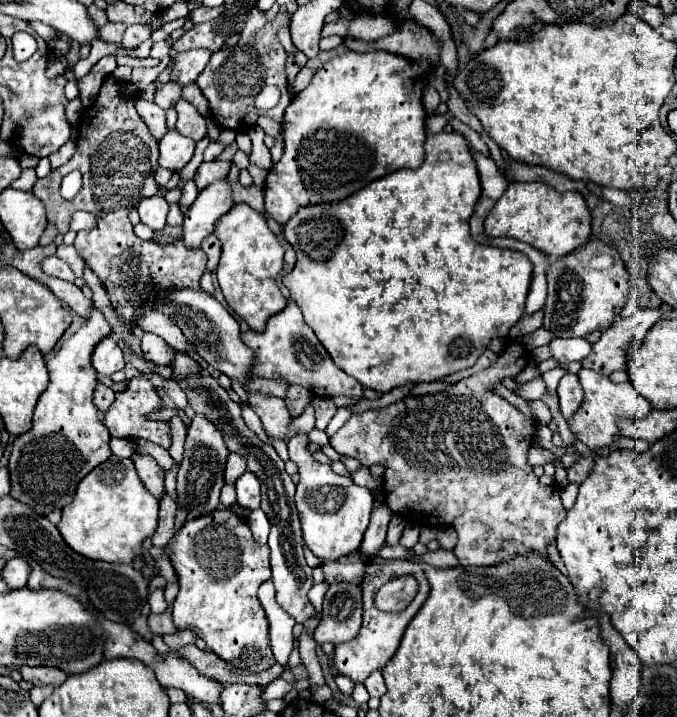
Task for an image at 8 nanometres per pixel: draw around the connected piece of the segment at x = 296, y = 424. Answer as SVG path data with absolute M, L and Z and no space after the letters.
M309 403L309 405L305 407L305 411L291 421L289 433L287 433L285 439L293 437L293 433L297 433L297 431L311 431L313 427L315 427L315 409L313 409L313 405Z

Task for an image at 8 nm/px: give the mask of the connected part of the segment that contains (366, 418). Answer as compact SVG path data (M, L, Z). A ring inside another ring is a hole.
M509 343L491 367L451 385L447 391L425 397L411 395L387 409L351 415L351 419L333 435L333 449L339 455L353 457L365 467L375 463L387 467L385 493L393 513L415 525L425 525L427 521L431 525L439 523L455 527L459 541L453 553L457 555L459 565L491 567L511 561L517 555L527 555L529 551L549 559L547 547L555 539L555 529L565 517L561 491L555 485L543 487L527 461L537 427L517 407L511 407L491 391L491 385L517 375L527 363L527 349L519 343Z

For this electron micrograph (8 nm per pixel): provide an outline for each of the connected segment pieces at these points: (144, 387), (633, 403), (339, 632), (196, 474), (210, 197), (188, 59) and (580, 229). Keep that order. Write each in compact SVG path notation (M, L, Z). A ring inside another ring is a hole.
M135 375L129 381L129 389L123 393L117 393L115 403L109 407L109 411L103 417L103 425L109 429L111 437L121 437L121 439L145 439L151 441L163 449L171 447L171 429L169 429L169 421L155 421L149 419L147 415L153 411L163 409L163 401L157 395L157 389L153 387L153 383L149 381L147 375Z
M581 369L577 375L581 379L585 399L583 399L581 407L569 419L569 427L575 431L577 439L581 443L585 443L591 451L607 447L621 437L621 433L617 429L617 417L619 415L643 417L651 411L651 405L647 403L647 399L629 381L627 383L613 383L607 375L601 375L601 373L589 371L589 369Z
M333 583L325 593L323 617L315 629L315 641L345 643L361 627L361 587L355 583Z
M195 415L187 431L185 457L177 473L179 503L189 511L189 517L199 517L217 509L219 493L223 487L223 471L225 471L227 455L229 455L229 449L225 447L223 433L217 429L217 425L209 421L205 415Z
M219 179L205 187L183 221L183 243L201 247L201 241L213 233L215 221L233 207L229 179Z
M171 49L171 81L177 83L179 87L193 85L195 79L203 73L211 53L201 51L201 49L191 49L191 51L173 51Z
M509 183L503 197L485 219L485 233L489 237L513 237L535 249L563 257L577 247L583 247L591 237L591 213L581 193L557 193L543 183Z

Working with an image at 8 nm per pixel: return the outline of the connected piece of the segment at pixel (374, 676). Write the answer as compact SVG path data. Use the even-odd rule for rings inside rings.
M381 671L371 673L371 675L367 677L367 681L365 681L365 687L367 687L367 691L369 691L371 697L381 697L381 695L385 695L387 687L385 687L385 681L383 681Z

